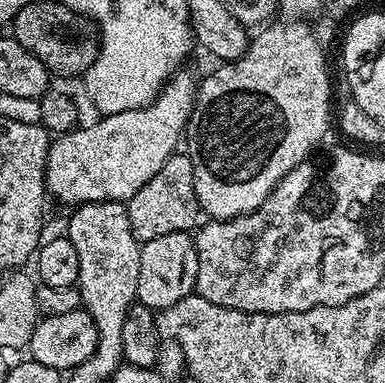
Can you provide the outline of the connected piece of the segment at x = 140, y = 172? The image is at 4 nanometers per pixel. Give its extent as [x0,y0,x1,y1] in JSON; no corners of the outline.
[47,70,197,206]

